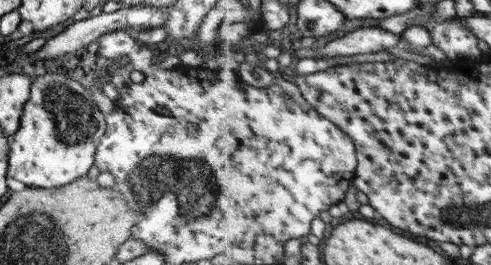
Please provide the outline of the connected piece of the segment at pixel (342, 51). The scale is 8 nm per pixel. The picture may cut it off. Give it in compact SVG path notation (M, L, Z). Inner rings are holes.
M368 26L321 44L317 47L317 56L327 58L336 55L364 55L364 53L380 53L394 47L400 47L398 34L390 33L379 26Z

